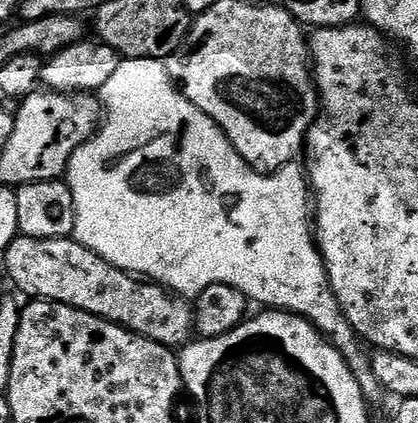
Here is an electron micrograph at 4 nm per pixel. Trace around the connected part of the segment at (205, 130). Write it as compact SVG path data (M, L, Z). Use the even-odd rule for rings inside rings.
M120 59L113 70L109 82L101 89L101 103L105 109L105 119L95 135L87 141L83 147L73 154L71 163L65 173L66 183L71 186L73 194L73 206L75 207L75 231L74 239L84 244L89 250L93 250L105 262L117 266L122 272L132 273L140 278L156 284L162 284L164 288L184 297L195 298L199 293L207 289L210 284L224 284L233 286L245 294L248 301L255 300L267 310L291 312L294 316L303 316L315 328L322 331L323 335L338 348L339 353L345 358L345 362L351 368L353 378L357 378L357 386L361 386L361 394L372 405L379 404L385 399L385 393L381 382L377 382L377 374L373 374L373 366L370 359L363 357L364 345L355 332L347 327L347 319L333 294L331 284L327 281L327 268L323 265L323 256L319 252L319 245L315 243L313 231L313 196L309 191L309 181L304 165L292 162L275 172L256 172L237 154L237 150L229 142L229 138L189 98L185 98L179 91L174 80L171 79L166 63L161 60L128 60Z

